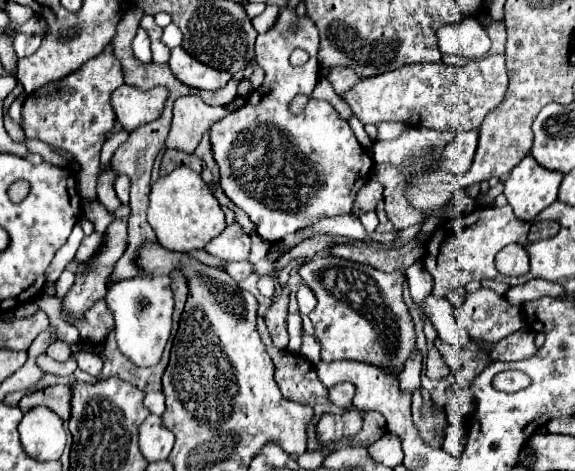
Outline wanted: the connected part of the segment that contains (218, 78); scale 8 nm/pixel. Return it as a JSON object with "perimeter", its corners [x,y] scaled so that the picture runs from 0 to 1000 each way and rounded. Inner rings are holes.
{"perimeter":[[[303,102],[292,136],[296,136],[303,161],[334,187],[383,191],[400,170],[397,153],[383,153],[383,149],[372,149],[372,144],[348,136],[344,127],[334,127],[334,119],[327,119],[320,110],[320,102]]]}

